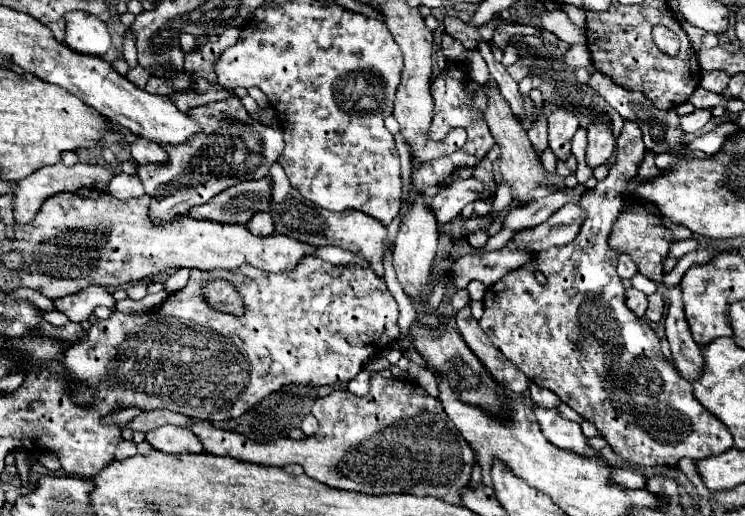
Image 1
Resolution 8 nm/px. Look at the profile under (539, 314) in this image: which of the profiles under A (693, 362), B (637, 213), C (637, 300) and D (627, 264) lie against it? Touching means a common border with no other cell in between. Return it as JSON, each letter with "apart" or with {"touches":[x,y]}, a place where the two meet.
{"A":{"touches":[682,376]},"B":{"touches":[613,227]},"C":{"touches":[628,307]},"D":{"touches":[616,267]}}

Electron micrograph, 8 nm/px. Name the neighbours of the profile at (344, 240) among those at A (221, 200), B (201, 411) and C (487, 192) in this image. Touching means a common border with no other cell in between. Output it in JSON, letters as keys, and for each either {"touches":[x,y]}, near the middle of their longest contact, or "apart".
{"A":{"touches":[271,192]},"B":{"touches":[375,273]},"C":"apart"}

